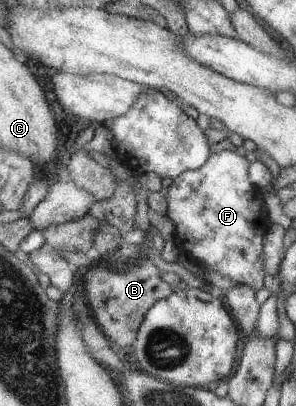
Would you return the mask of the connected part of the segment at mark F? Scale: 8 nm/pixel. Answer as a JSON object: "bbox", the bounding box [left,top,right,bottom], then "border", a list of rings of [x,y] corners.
{"bbox":[166,150,268,290],"border":[[[230,150],[209,154],[206,162],[194,170],[182,171],[167,187],[166,216],[171,219],[177,233],[172,240],[178,244],[182,254],[205,270],[216,271],[236,284],[245,284],[254,290],[263,287],[262,243],[268,221],[261,213],[262,195],[248,178],[248,165],[244,158]]]}

